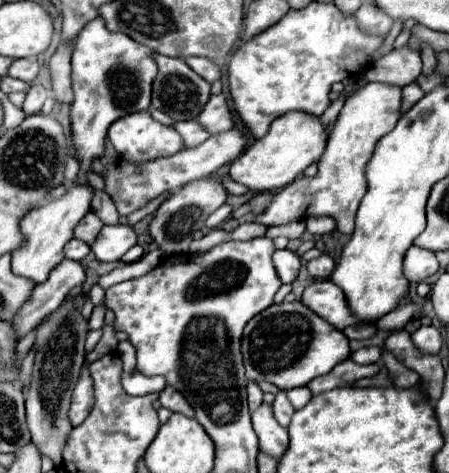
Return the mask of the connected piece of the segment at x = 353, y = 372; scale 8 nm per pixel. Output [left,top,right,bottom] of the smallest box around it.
[307,358,381,394]

